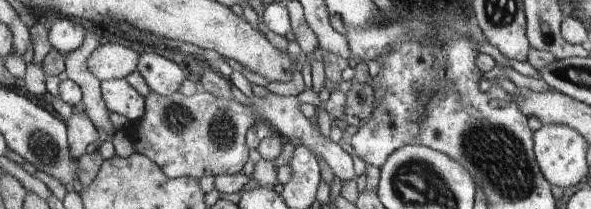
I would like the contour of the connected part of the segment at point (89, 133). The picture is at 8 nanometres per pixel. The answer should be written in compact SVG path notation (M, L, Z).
M73 108L68 125L69 148L72 149L73 161L78 161L100 141L99 132L90 119L85 119L83 115L78 113L78 109L75 108Z

